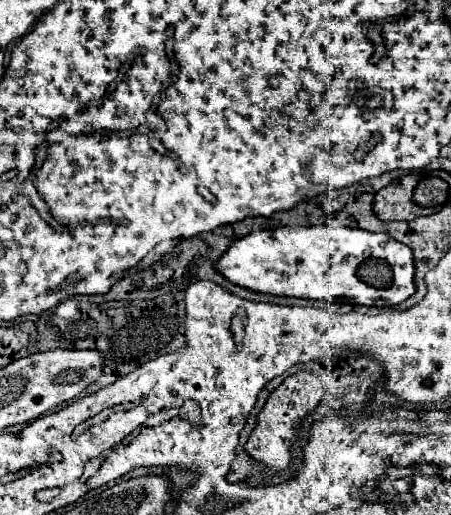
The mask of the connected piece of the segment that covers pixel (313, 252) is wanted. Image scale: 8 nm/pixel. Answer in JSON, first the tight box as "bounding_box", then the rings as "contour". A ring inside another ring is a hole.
{"bounding_box":[216,223,414,307],"contour":[[[326,223],[326,225],[316,225],[316,227],[278,227],[276,235],[272,231],[254,231],[246,237],[236,239],[230,249],[216,261],[216,269],[234,285],[250,289],[250,291],[258,291],[258,293],[268,293],[268,295],[280,295],[280,297],[300,297],[300,299],[346,299],[352,305],[376,305],[376,307],[394,307],[402,301],[406,301],[412,293],[414,293],[414,261],[412,261],[412,251],[398,243],[396,239],[392,239],[386,233],[370,233],[364,229],[348,229],[336,223]]]}

